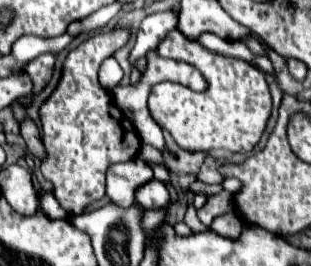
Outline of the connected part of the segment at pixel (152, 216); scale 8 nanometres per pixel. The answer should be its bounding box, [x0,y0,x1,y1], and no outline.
[142,209,167,233]

